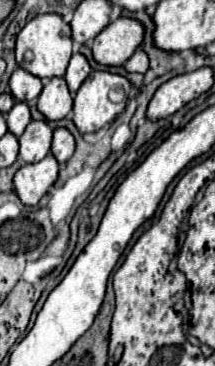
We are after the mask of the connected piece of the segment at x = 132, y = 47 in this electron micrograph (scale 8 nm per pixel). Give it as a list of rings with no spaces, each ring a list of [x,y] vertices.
[[[120,16],[108,24],[94,40],[94,60],[104,66],[122,66],[144,40],[144,24],[136,18]]]

